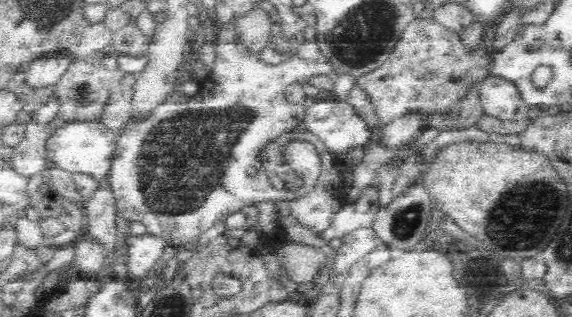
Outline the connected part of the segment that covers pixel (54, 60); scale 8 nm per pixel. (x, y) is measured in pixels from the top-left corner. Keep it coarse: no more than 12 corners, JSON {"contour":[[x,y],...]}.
{"contour":[[65,53],[38,58],[23,82],[34,92],[55,89],[68,70]]}

